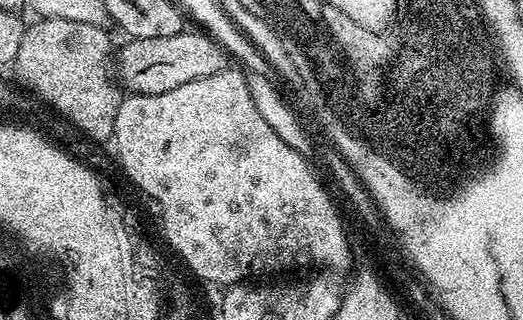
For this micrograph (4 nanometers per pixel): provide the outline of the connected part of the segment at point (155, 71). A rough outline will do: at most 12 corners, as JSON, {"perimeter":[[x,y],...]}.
{"perimeter":[[208,33],[126,41],[115,66],[129,94],[215,76],[227,54]]}

